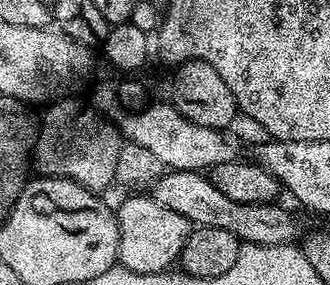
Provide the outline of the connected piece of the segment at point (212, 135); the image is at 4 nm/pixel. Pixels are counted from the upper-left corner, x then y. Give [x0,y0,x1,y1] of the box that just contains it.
[94,86,237,172]

